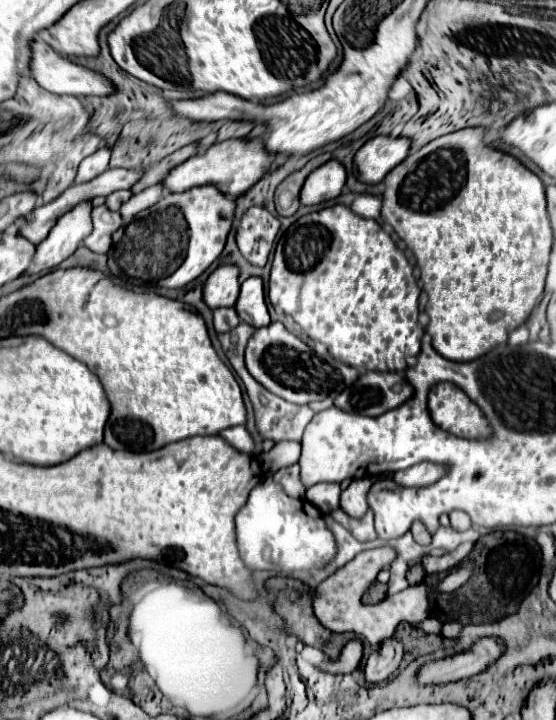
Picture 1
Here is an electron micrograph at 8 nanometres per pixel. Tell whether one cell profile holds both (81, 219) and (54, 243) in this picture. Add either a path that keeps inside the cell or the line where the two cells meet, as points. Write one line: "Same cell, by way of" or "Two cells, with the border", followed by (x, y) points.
Same cell, by way of (67, 229)

